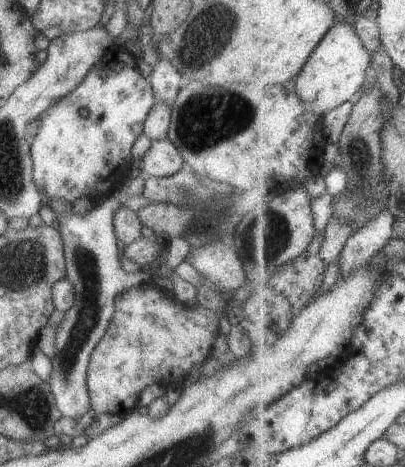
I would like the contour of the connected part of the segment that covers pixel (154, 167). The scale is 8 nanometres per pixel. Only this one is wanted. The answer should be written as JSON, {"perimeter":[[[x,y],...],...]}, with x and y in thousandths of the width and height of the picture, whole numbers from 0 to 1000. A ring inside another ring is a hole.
{"perimeter":[[[373,300],[370,315],[348,334],[353,377],[412,379],[457,362],[454,343],[420,300]]]}

